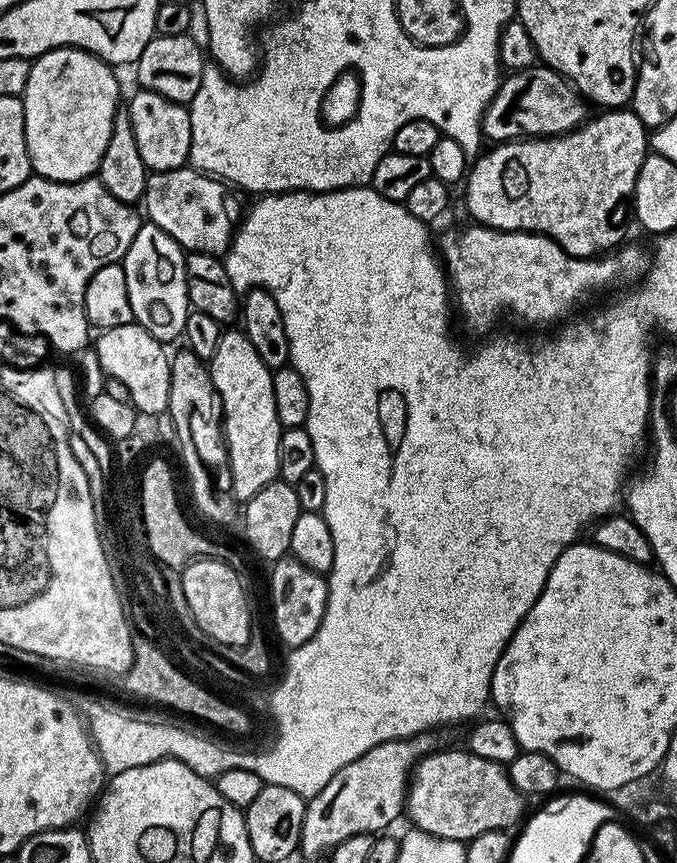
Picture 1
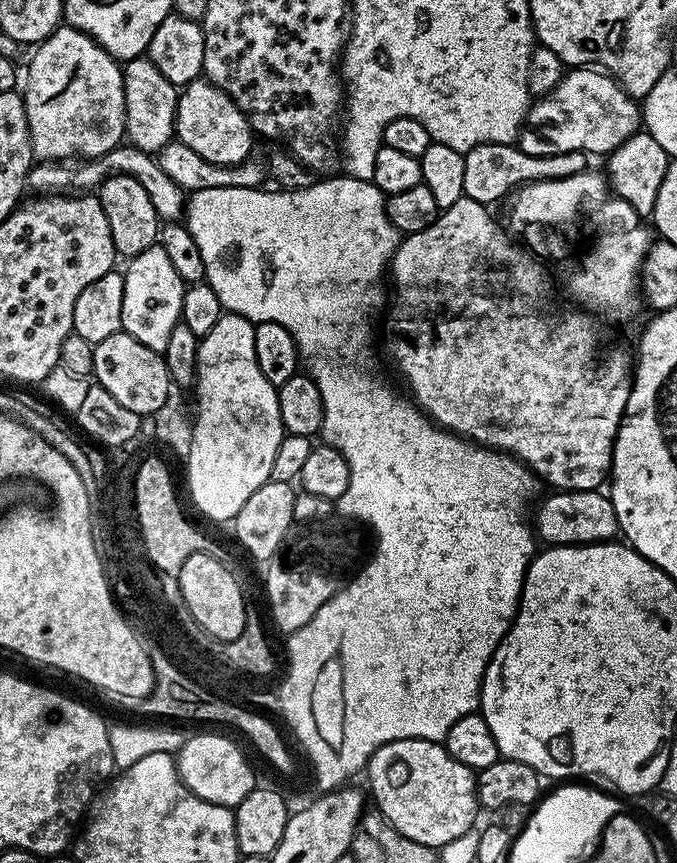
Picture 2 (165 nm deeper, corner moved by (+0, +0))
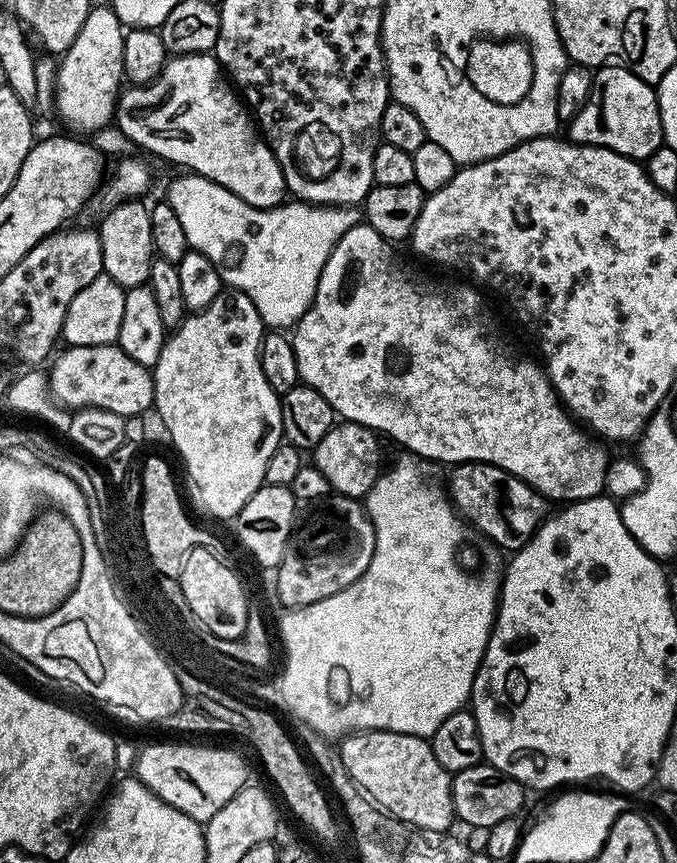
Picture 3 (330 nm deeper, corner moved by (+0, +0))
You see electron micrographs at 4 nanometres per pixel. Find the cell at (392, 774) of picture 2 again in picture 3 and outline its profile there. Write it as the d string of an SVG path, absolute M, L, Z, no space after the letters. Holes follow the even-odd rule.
M369 730L349 734L339 741L344 769L385 812L415 828L448 832L454 824L452 776L434 758L431 743L423 736Z

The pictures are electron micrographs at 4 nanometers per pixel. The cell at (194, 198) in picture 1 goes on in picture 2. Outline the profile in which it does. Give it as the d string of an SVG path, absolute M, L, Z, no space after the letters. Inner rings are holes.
M121 146L110 150L105 156L100 156L97 160L86 160L73 166L68 162L40 162L32 167L28 175L27 187L33 188L36 194L68 194L73 190L96 190L111 175L129 176L138 182L142 182L142 190L150 194L150 202L154 202L154 210L160 215L161 221L176 222L185 215L186 212L186 193L183 188L179 188L173 180L164 173L159 159L155 155L143 152L140 148L131 146Z

